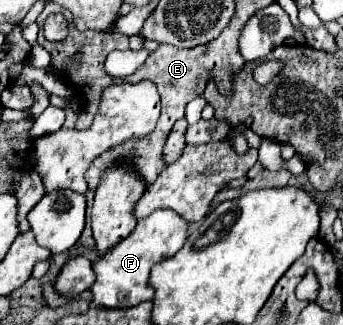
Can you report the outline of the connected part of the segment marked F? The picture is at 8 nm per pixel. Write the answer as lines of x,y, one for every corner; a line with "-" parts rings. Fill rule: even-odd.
159,209
149,217
141,219
133,233
115,245
109,253
99,257
93,263
97,281
91,287
95,307
133,307
143,301
149,301
155,295
155,289
149,283
151,267
163,259
173,257
187,239
189,223
171,209

